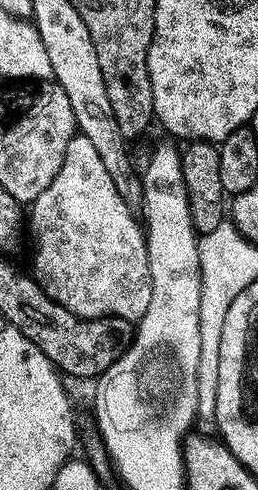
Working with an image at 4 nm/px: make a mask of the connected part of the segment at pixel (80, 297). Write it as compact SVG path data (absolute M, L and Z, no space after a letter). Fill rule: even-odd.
M78 133L71 144L68 145L67 155L64 157L63 168L60 169L59 176L56 177L52 185L40 194L38 200L32 204L32 210L28 215L28 227L34 230L34 270L32 275L37 280L39 286L49 292L51 298L83 320L87 319L108 319L124 318L133 321L141 321L148 313L148 305L152 305L152 273L150 272L150 258L146 248L146 233L141 222L134 220L135 212L120 197L116 189L116 181L112 181L112 176L108 173L108 168L104 166L104 160L100 158L100 153L96 153L92 141Z

